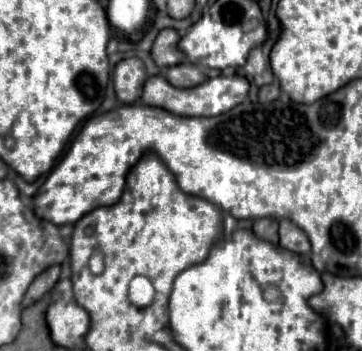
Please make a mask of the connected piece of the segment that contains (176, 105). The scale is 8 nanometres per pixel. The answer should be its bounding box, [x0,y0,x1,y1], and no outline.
[140,75,248,117]

